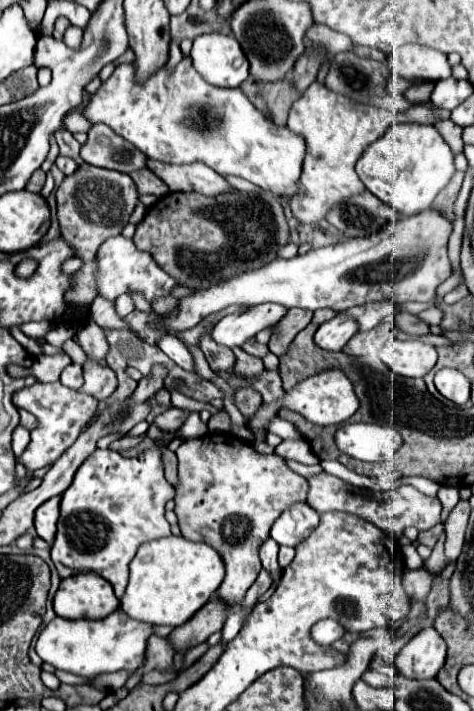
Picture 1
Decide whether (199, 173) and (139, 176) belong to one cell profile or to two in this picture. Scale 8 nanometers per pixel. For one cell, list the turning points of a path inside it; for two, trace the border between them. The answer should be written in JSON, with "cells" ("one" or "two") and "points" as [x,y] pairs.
{"cells":"two","points":[[147,168],[150,169],[150,171],[153,171],[158,177],[160,177],[160,179],[170,188],[171,192]]}

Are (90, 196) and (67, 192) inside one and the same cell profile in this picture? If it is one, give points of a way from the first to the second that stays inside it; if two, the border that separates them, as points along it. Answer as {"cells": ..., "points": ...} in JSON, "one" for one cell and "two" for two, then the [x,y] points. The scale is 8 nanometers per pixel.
{"cells":"one","points":[[78,195]]}

